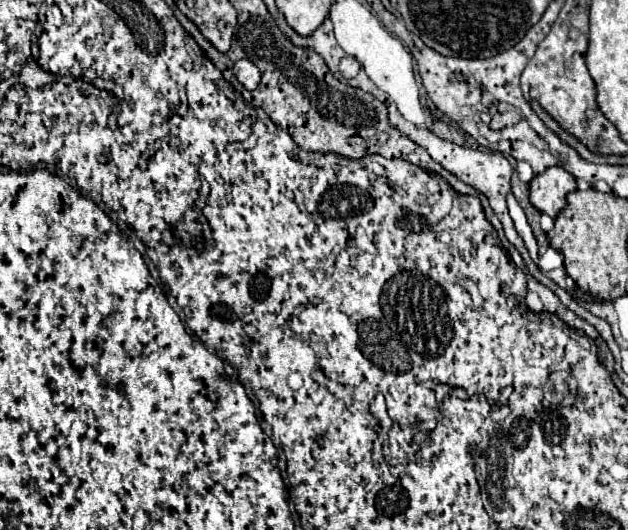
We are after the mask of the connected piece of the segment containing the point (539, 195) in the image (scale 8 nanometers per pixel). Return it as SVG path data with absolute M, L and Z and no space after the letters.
M550 167L530 181L530 203L552 219L568 205L568 195L576 191L574 177L562 167Z

